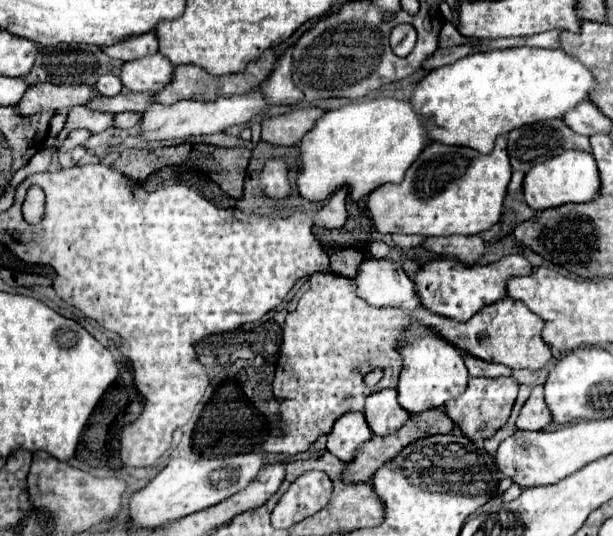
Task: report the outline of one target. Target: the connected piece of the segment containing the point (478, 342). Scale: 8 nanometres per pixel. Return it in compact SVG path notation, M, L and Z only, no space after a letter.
M509 296L491 306L485 306L467 322L457 322L457 320L433 314L429 310L419 312L417 318L423 324L437 330L443 338L447 338L457 348L487 362L499 362L509 368L539 370L551 360L551 346L547 346L547 342L541 336L543 332L541 318L535 316L521 300L513 300Z

